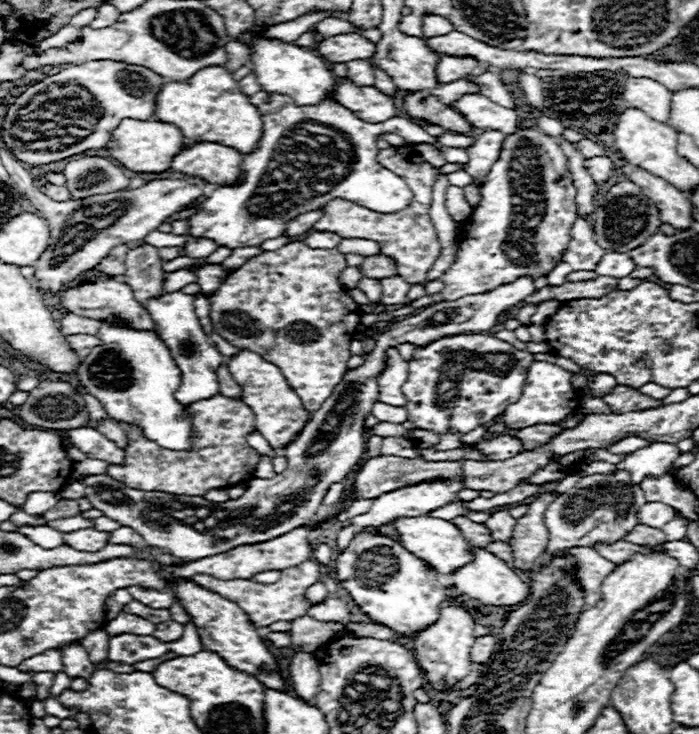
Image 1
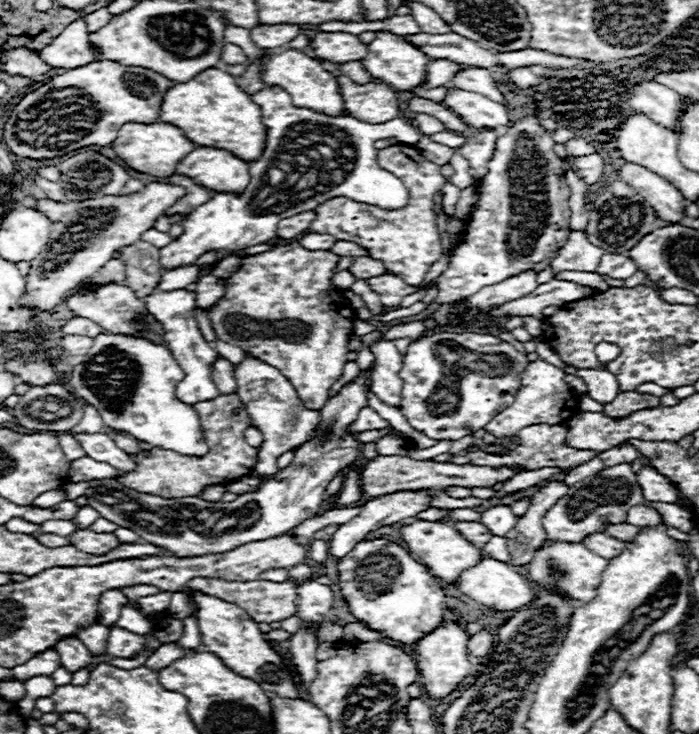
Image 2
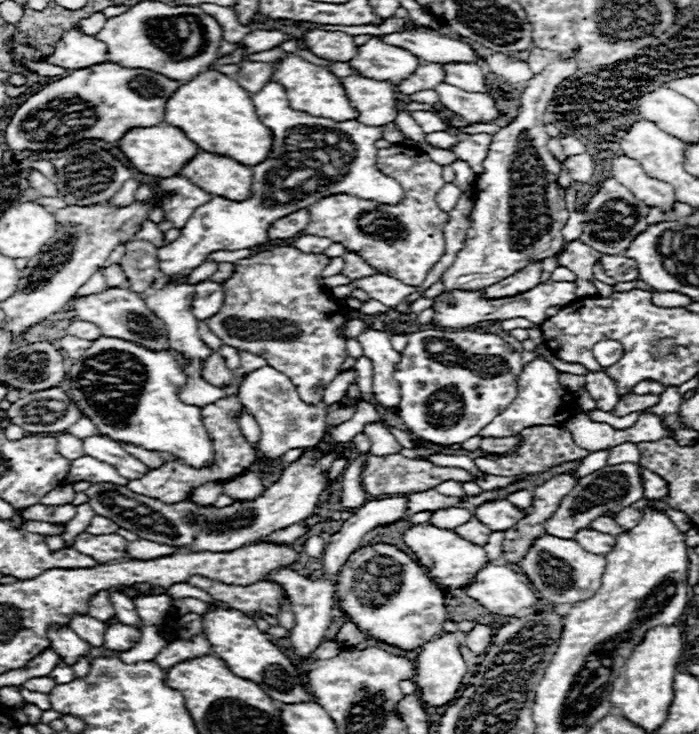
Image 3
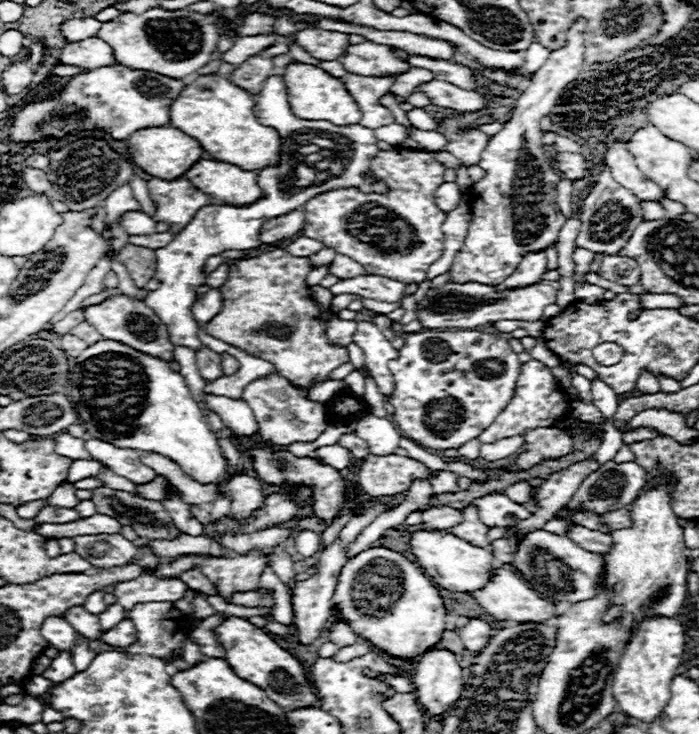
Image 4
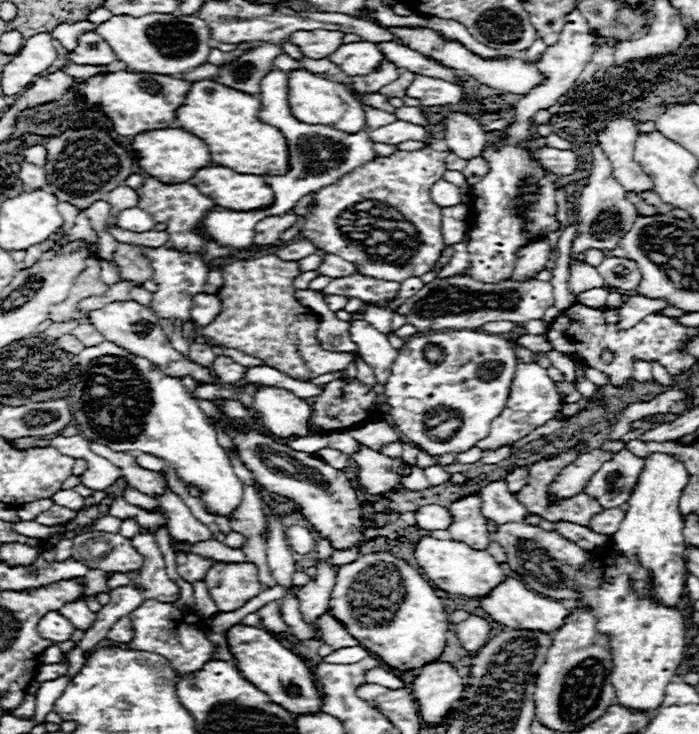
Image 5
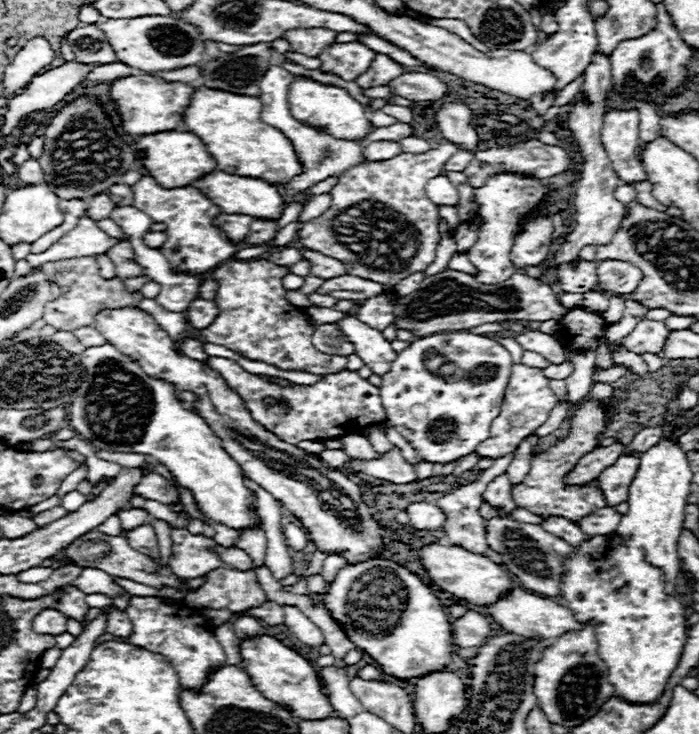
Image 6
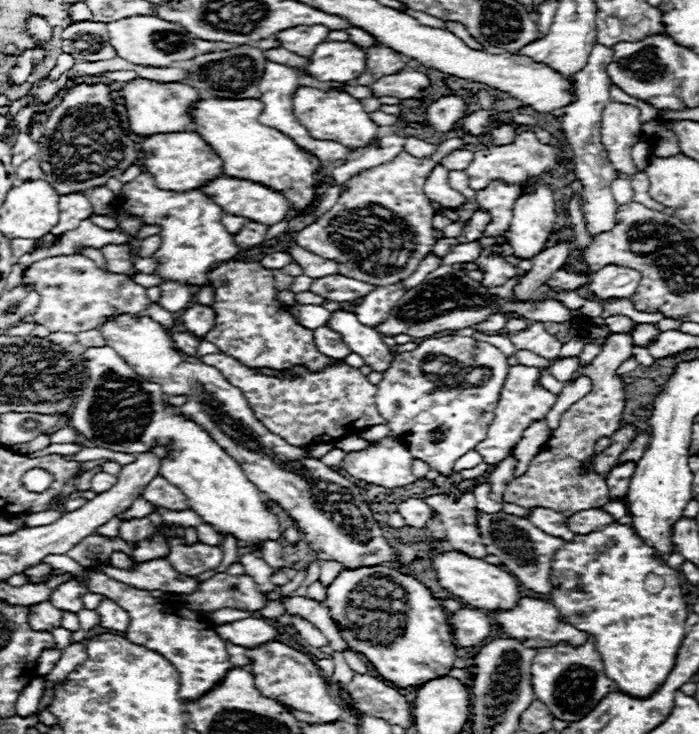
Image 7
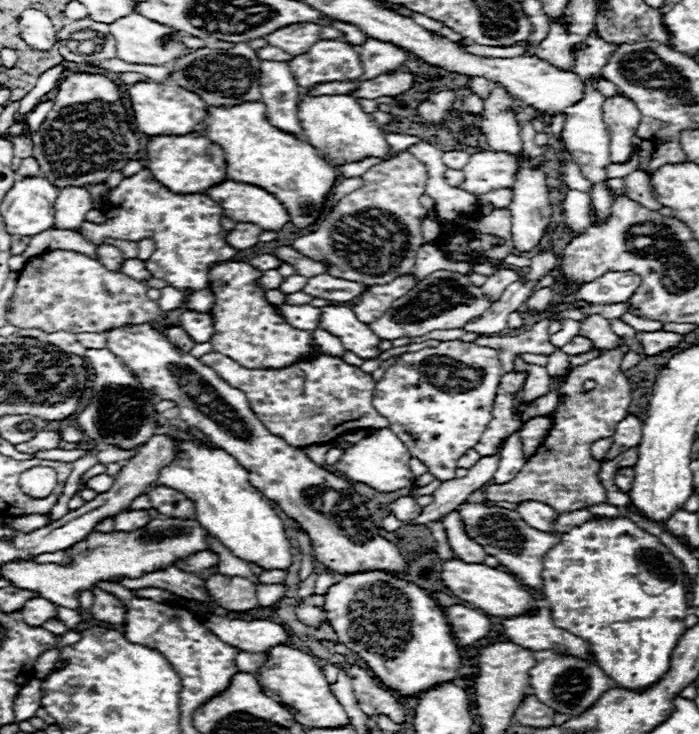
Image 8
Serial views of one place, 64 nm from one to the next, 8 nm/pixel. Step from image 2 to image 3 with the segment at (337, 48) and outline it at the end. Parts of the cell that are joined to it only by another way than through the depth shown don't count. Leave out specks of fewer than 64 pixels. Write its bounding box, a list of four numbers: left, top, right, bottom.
[302,30,358,62]

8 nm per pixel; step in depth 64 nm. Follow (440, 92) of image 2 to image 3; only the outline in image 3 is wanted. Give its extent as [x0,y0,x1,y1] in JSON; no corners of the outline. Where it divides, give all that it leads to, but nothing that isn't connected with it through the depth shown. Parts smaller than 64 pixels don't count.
[410,90,438,104]

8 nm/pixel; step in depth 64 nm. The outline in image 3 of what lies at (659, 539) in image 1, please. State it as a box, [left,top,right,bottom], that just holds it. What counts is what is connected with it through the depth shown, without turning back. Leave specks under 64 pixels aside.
[592,518,626,536]

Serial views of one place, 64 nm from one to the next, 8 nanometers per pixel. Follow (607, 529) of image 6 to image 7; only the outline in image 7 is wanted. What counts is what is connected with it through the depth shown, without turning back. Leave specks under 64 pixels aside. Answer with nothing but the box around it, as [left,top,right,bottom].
[568,510,616,534]

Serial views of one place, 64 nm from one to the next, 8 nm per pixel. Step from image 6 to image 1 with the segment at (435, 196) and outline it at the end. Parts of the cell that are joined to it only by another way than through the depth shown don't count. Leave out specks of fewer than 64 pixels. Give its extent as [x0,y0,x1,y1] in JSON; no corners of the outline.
[446,186,474,222]

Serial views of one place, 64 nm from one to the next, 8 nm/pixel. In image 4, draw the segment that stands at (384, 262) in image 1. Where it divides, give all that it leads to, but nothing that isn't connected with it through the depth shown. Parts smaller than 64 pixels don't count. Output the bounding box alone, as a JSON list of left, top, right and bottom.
[330,254,366,278]

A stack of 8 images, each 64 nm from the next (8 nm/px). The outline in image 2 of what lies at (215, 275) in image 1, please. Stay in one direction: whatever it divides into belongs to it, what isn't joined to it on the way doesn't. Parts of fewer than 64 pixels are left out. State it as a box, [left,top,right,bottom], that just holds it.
[196,272,224,308]

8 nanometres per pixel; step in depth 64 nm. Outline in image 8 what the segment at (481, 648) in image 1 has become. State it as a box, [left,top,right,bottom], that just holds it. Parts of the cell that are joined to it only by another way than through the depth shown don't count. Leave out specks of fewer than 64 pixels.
[444,604,490,646]

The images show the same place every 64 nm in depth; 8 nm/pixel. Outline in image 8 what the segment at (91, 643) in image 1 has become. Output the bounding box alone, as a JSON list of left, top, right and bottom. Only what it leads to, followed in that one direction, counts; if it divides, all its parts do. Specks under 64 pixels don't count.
[4,518,208,610]

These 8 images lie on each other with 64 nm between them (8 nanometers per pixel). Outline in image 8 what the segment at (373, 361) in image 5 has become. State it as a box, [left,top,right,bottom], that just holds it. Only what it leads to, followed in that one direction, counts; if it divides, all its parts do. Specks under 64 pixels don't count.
[318,304,382,360]

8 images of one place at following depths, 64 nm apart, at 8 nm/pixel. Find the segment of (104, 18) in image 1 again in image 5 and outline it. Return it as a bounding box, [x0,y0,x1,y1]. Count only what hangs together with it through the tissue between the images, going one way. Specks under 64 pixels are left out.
[52,20,96,50]

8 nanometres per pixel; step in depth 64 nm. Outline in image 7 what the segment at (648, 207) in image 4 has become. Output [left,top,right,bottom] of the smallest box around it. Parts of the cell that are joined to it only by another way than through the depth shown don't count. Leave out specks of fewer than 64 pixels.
[611,178,633,205]

